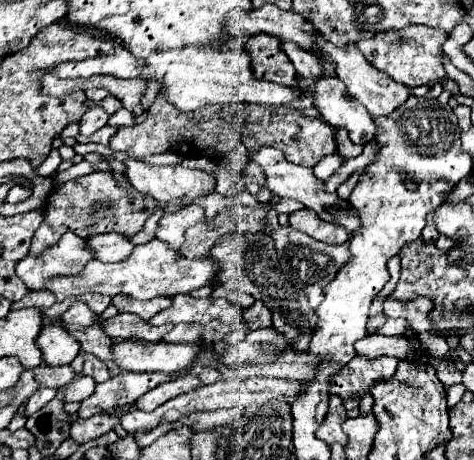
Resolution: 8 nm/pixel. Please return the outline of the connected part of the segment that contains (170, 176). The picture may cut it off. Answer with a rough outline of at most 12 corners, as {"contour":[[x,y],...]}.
{"contour":[[126,161],[126,177],[156,201],[214,193],[214,173]]}

